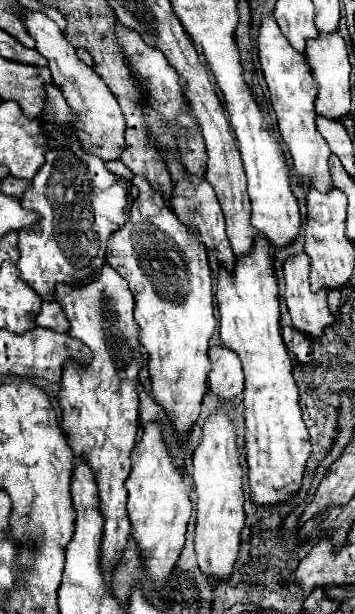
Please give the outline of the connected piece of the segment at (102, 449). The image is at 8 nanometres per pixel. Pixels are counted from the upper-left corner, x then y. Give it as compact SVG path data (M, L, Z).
M104 263L96 279L84 285L56 285L54 301L64 309L70 321L68 335L82 341L92 351L92 361L88 361L88 365L80 365L78 361L64 363L64 377L62 377L62 389L60 389L60 407L64 411L62 429L68 437L68 445L72 447L74 455L82 453L94 471L94 477L98 483L98 495L100 495L100 513L104 517L102 567L112 569L116 561L122 557L128 535L132 533L130 519L126 513L128 495L126 495L124 481L128 479L128 473L130 473L130 451L136 445L136 435L138 435L138 423L140 423L138 421L138 371L144 363L144 357L140 353L142 345L138 339L140 327L136 325L134 315L132 315L134 297L124 277L120 277L120 273L116 273L112 265Z

